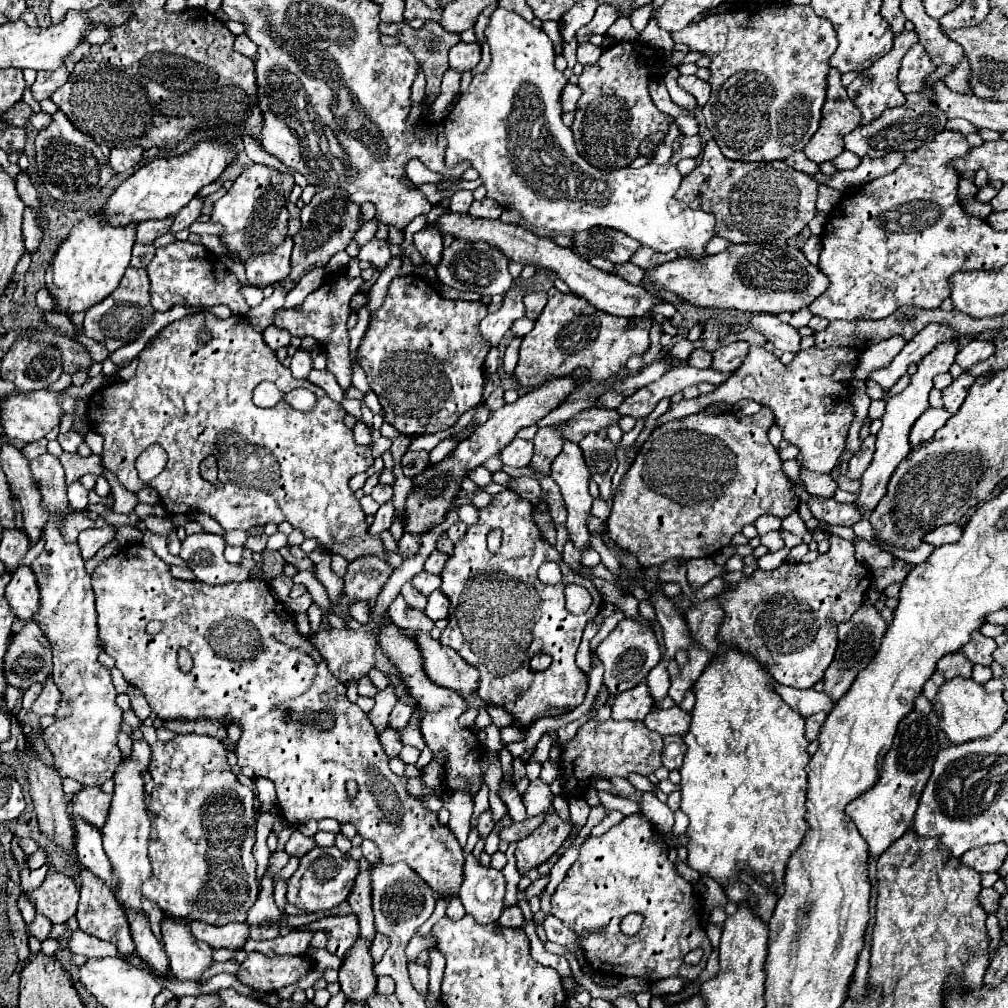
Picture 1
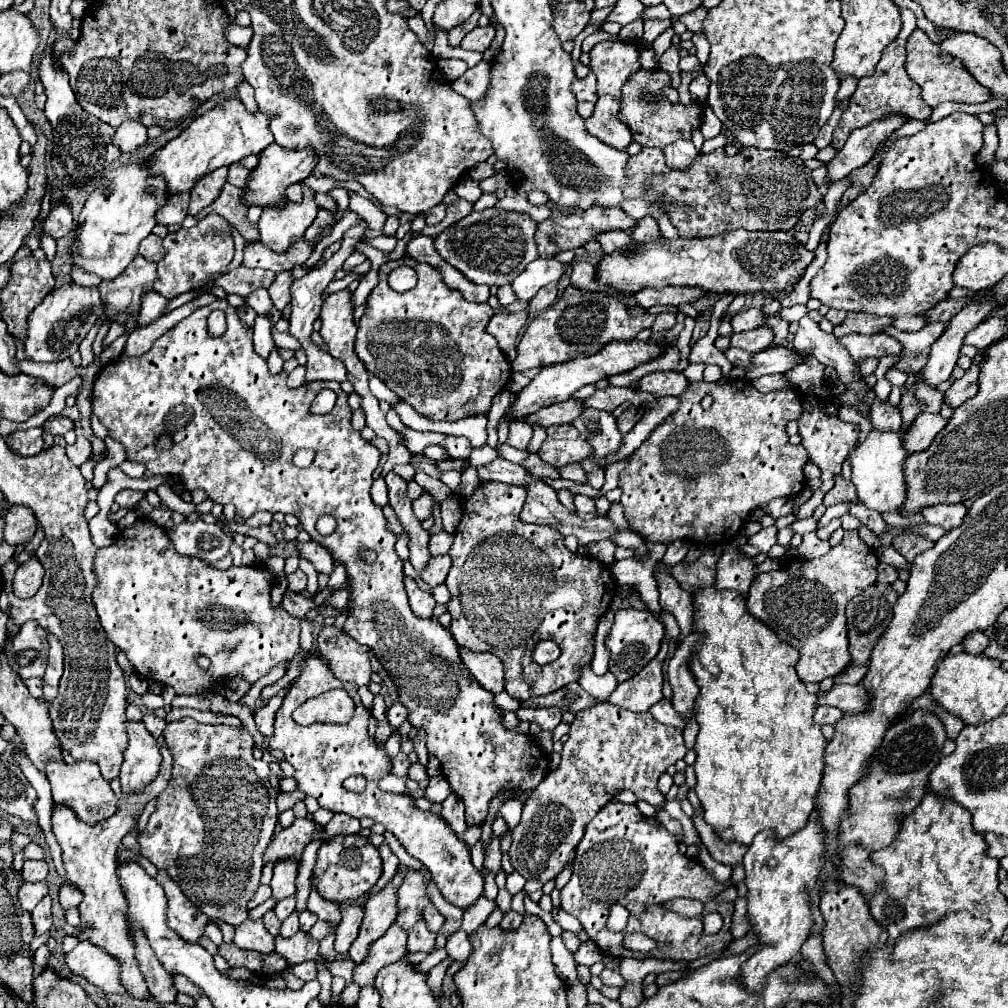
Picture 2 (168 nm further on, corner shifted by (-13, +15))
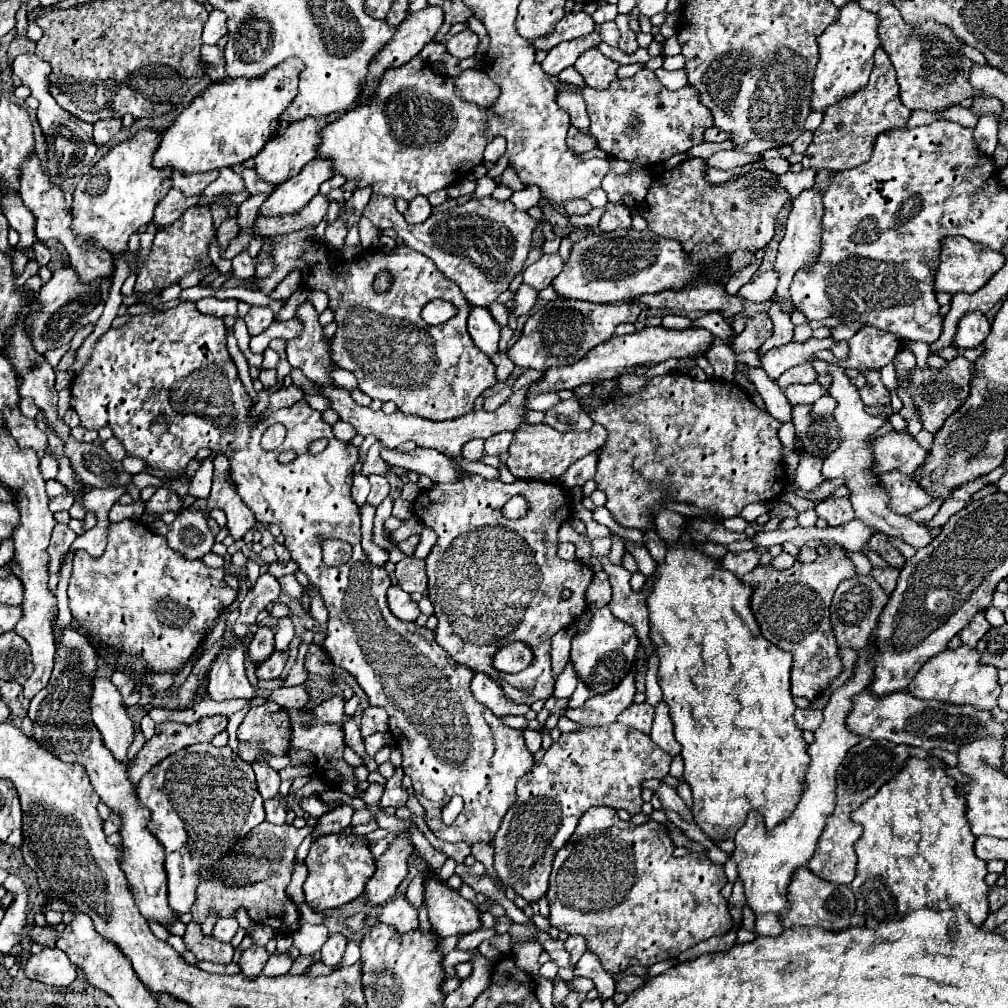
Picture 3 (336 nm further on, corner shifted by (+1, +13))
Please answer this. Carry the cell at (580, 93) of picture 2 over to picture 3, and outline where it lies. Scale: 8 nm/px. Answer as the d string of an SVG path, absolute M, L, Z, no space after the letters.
M641 69L629 79L613 81L605 91L595 91L591 87L579 89L567 83L561 85L585 97L591 117L591 135L595 135L597 147L603 149L607 157L635 161L645 167L665 163L673 155L687 153L691 147L703 143L705 129L713 125L713 115L701 105L695 87L685 85L669 93L649 69Z

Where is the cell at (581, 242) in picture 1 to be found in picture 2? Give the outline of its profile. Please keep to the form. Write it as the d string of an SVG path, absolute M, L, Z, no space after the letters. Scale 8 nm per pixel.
M595 207L595 209L575 211L569 215L561 215L559 211L555 211L547 221L539 223L535 243L537 243L541 257L553 257L559 251L577 249L577 247L593 241L599 233L607 233L607 231L615 231L615 229L631 231L633 227L635 227L635 219L629 217L621 207Z

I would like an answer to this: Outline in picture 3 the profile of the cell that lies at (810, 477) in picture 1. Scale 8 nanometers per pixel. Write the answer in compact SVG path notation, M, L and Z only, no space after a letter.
M831 497L831 499L825 499L821 503L815 505L815 511L821 519L825 519L831 527L837 527L837 525L845 525L849 523L851 519L855 519L853 515L853 507L849 503L847 497Z

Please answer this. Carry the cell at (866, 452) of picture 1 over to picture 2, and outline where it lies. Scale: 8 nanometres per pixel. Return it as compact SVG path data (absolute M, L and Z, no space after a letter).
M875 399L871 407L871 423L879 431L899 431L901 429L901 413L899 407L893 407L889 403L881 403Z

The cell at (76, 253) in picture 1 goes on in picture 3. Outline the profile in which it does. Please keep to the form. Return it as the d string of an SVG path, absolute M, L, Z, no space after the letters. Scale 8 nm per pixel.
M143 129L137 135L133 135L131 139L111 147L91 169L87 175L81 177L81 181L75 187L73 193L73 231L77 235L85 235L89 239L95 239L97 245L101 245L103 249L107 249L109 253L117 253L117 251L125 251L127 249L127 241L129 237L139 231L141 225L147 225L153 219L153 209L155 205L161 201L161 197L167 195L167 191L171 189L171 169L163 167L157 169L153 165L153 153L157 151L161 143L161 133L155 129Z

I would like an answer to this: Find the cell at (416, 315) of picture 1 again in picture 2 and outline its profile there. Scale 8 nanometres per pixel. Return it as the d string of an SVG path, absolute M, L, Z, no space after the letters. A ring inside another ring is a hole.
M401 257L397 261L387 261L379 271L379 285L367 299L367 311L359 319L355 353L365 363L365 367L375 375L387 375L385 385L397 393L397 397L409 403L419 415L433 421L457 421L469 415L487 413L491 399L507 385L511 379L511 365L503 351L499 349L495 337L487 333L487 321L493 317L493 307L489 303L469 303L465 297L449 289L441 273L411 257ZM409 265L417 271L417 285L405 293L397 293L389 287L389 273L393 267Z

